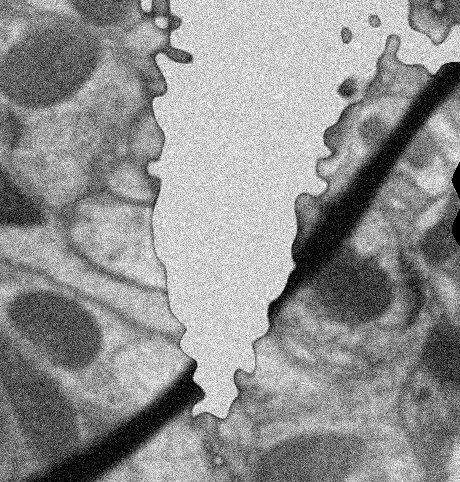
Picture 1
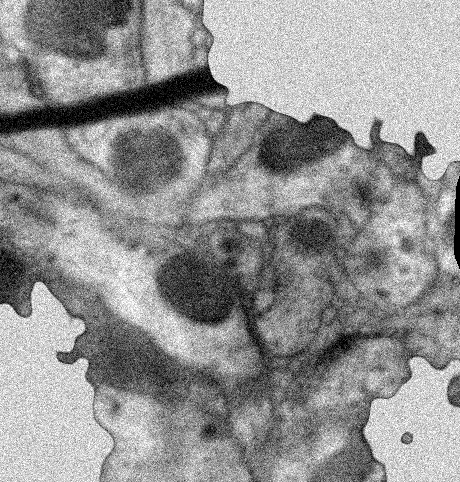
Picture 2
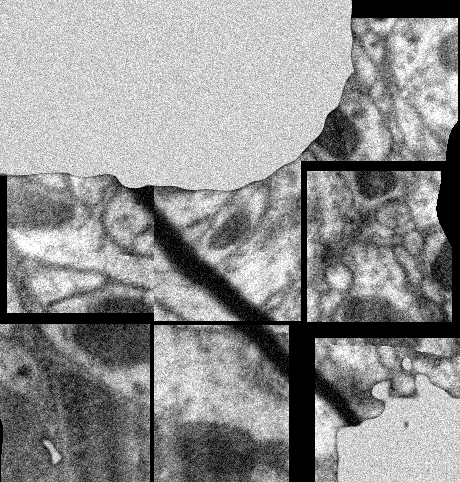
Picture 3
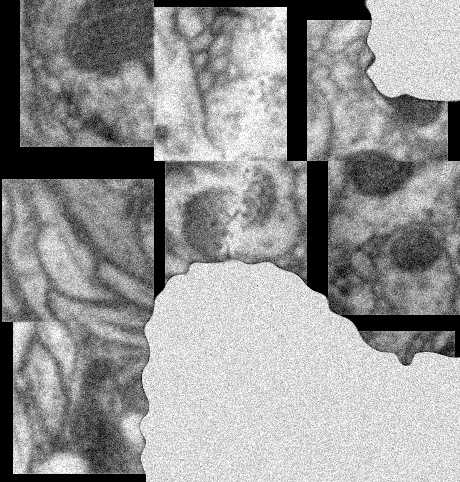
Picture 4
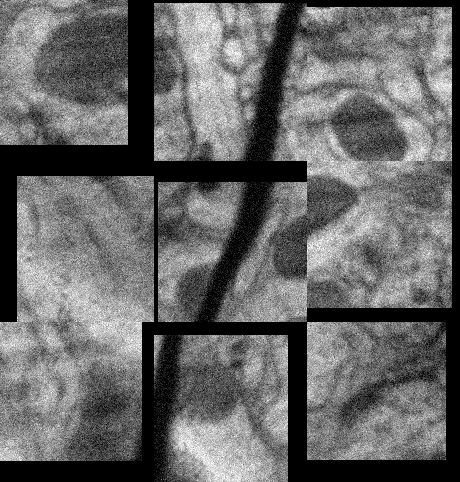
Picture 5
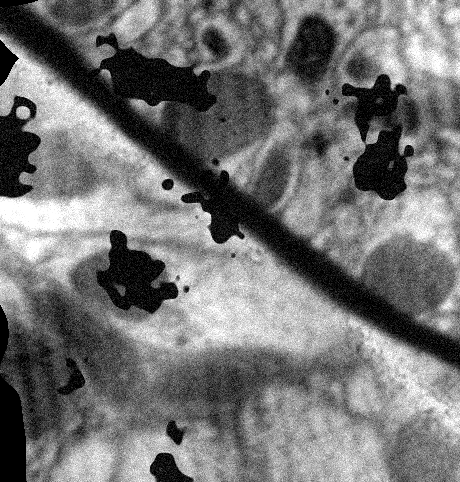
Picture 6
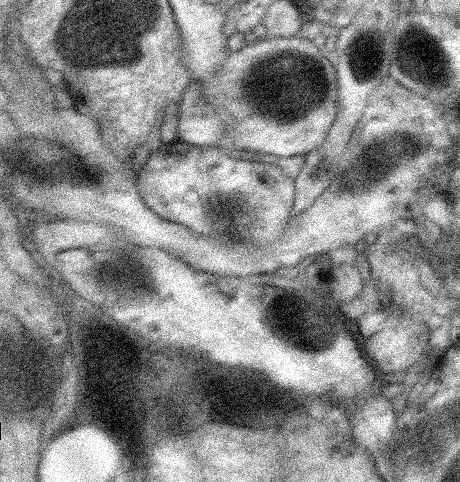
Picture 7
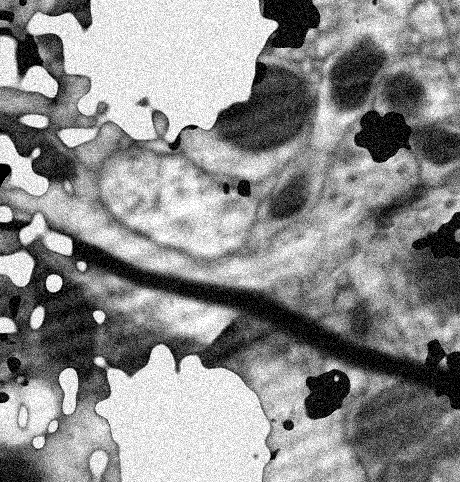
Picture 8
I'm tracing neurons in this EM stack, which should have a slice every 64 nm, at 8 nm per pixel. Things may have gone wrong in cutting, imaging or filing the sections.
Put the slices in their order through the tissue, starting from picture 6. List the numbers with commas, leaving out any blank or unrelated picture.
6, 1, 8, 3, 7, 2, 5, 4

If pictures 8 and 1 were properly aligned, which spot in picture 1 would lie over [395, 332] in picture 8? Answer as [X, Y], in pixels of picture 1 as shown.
[308, 337]

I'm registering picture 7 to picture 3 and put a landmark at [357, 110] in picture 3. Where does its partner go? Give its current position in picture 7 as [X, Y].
[443, 33]

